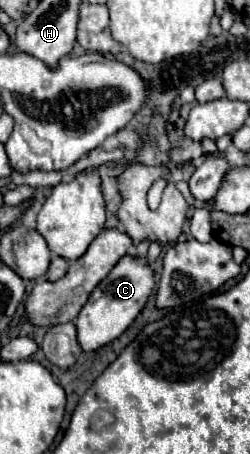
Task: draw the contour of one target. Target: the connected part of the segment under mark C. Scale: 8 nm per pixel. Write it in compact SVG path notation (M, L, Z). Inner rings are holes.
M123 256L115 268L107 274L105 280L99 282L99 286L91 292L87 304L83 306L83 310L77 316L77 338L79 338L79 346L85 352L93 352L105 344L109 344L111 340L119 338L129 324L137 318L137 314L145 308L149 294L155 286L155 278L153 278L153 268L135 256Z

